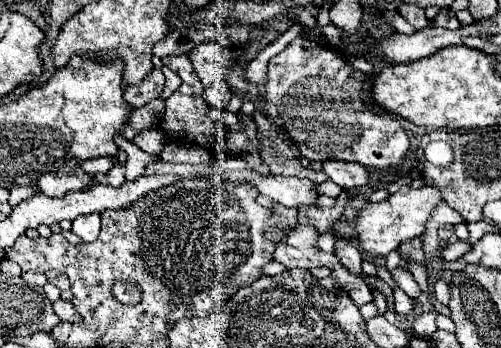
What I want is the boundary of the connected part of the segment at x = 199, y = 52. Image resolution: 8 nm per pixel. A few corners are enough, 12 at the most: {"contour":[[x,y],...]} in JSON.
{"contour":[[207,42],[189,54],[207,104],[227,110],[227,68],[245,50]]}

